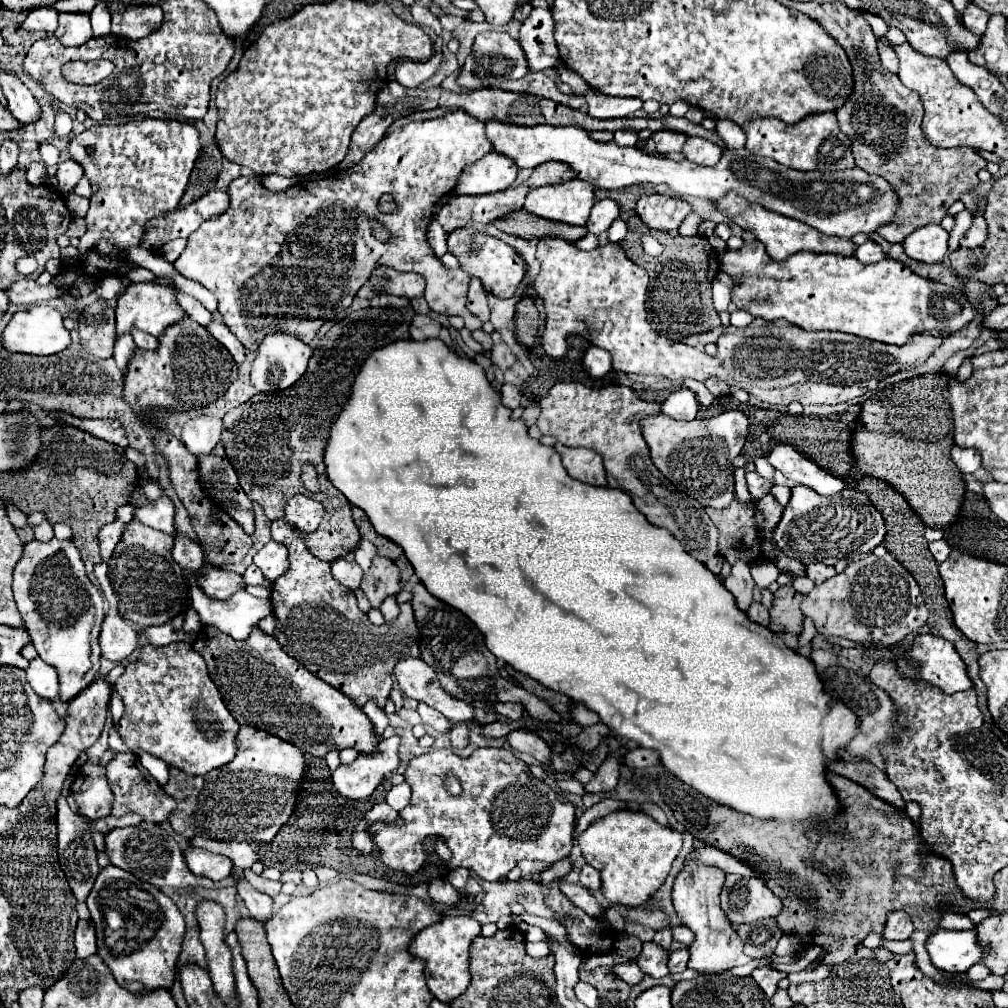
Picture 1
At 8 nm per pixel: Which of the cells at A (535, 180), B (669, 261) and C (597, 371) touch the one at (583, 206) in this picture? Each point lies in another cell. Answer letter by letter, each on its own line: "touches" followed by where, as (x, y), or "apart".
A: touches (557, 183)
B: apart
C: apart

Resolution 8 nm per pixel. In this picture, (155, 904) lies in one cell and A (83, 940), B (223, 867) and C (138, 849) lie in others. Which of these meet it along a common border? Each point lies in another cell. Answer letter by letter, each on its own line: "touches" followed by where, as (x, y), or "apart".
A: touches (95, 934)
B: apart
C: touches (136, 876)

